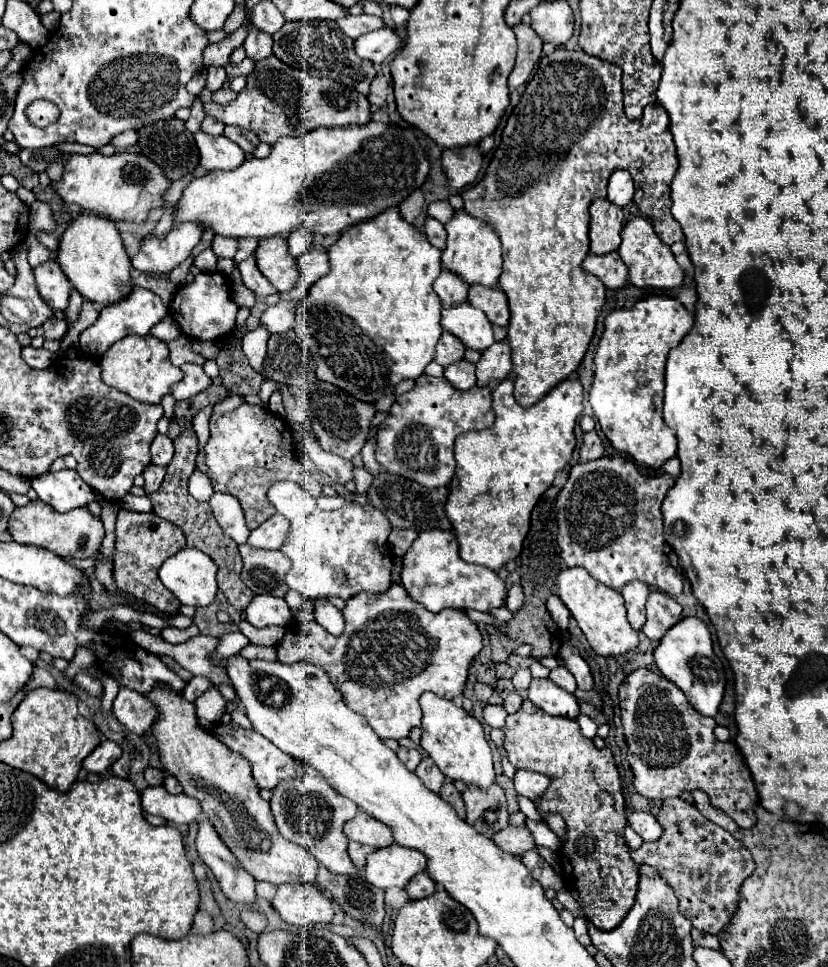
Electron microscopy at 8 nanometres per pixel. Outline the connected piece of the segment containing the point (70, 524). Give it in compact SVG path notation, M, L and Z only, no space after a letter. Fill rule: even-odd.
M42 500L28 502L26 506L16 508L10 514L10 520L8 520L8 532L12 534L14 542L50 550L50 552L58 554L64 560L66 558L88 558L88 556L94 556L100 550L100 544L104 540L102 520L94 518L88 512L88 508L78 508L78 510L66 512L66 514L58 514L48 504L44 504Z

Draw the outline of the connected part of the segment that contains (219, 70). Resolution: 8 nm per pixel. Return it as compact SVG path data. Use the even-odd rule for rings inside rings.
M210 66L208 68L208 84L206 84L208 90L214 92L216 88L220 88L224 84L224 80L226 80L226 70L222 66Z

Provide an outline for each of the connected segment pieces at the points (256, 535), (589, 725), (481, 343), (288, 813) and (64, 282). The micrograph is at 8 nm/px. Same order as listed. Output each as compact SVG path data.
M274 514L264 524L260 524L260 528L250 532L248 544L252 548L262 548L262 550L280 550L280 546L288 538L288 532L290 532L288 520L284 520L284 516L280 514Z
M582 714L580 718L576 718L578 720L578 724L580 724L580 728L582 728L582 734L586 736L586 738L594 738L596 736L596 722L592 720L592 718L588 718L586 714Z
M468 302L450 310L442 310L442 328L460 338L470 350L484 352L494 342L492 324L488 324L484 312L472 308Z
M308 770L308 774L302 780L286 780L284 784L280 784L280 788L274 788L270 806L278 830L286 840L304 846L330 872L336 872L340 876L352 876L352 878L360 874L360 870L354 866L354 862L346 852L348 838L342 832L344 824L358 814L358 806L352 800L338 794L314 770Z
M50 260L50 262L44 262L44 264L36 266L36 268L32 268L32 272L34 272L34 278L36 278L40 298L52 310L64 312L66 306L68 306L68 296L70 296L72 284L64 276L60 264Z

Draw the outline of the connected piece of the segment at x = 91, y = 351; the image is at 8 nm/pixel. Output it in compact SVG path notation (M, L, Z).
M136 286L132 290L132 296L128 296L128 300L124 300L124 304L112 304L112 308L102 308L100 310L100 316L98 316L96 324L92 324L88 330L82 332L82 336L80 336L80 348L82 348L84 356L98 358L114 342L122 340L128 334L138 334L138 336L150 334L150 328L156 326L166 316L168 316L168 308L164 306L162 298L158 294L154 294L154 292L144 292L144 288Z

